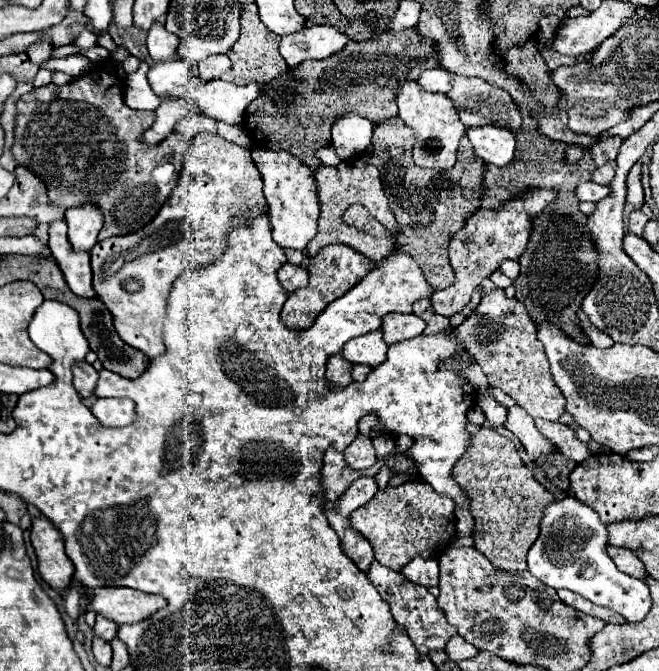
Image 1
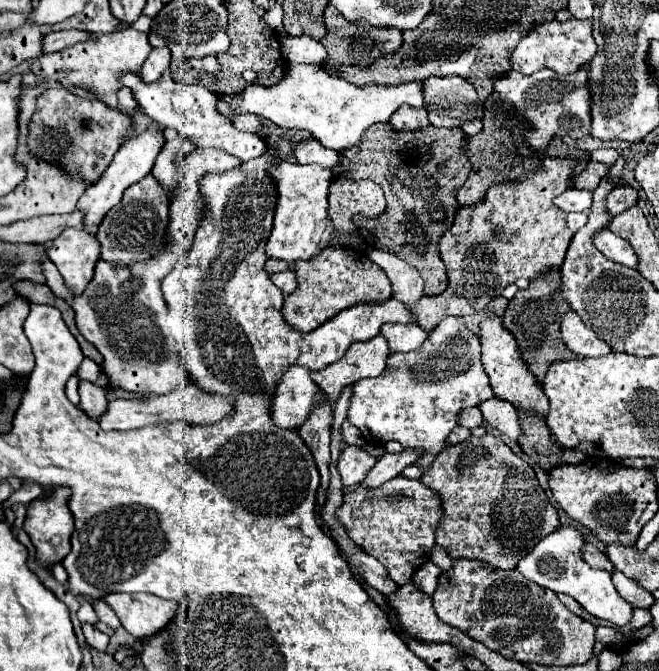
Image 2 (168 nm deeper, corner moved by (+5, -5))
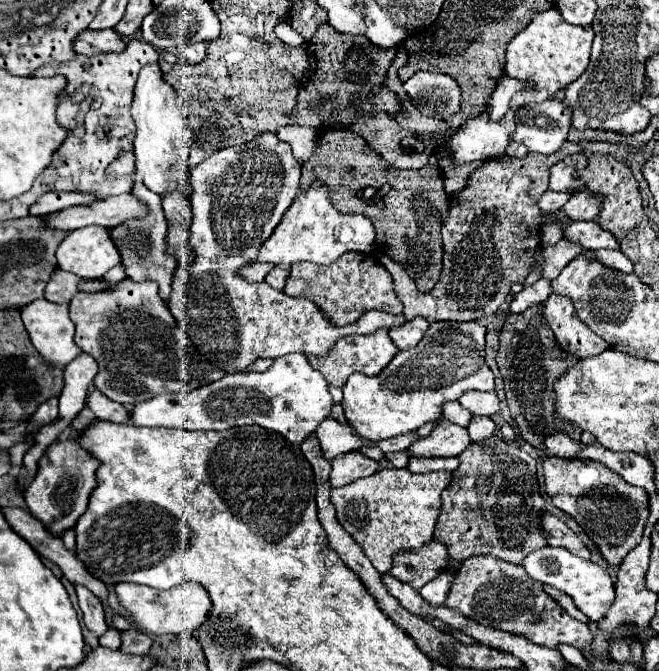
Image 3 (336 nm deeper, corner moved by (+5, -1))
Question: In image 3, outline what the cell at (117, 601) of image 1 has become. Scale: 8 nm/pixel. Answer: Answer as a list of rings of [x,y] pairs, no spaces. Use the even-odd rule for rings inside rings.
[[[118,583],[114,589],[116,589],[120,605],[132,615],[136,629],[146,631],[150,635],[192,633],[206,621],[208,611],[212,607],[208,593],[204,593],[204,589],[198,583],[182,583],[168,591],[144,587],[144,585],[136,585],[136,583]]]

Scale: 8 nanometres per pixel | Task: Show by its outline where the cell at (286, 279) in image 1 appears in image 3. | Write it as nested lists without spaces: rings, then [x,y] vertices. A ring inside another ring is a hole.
[[[274,267],[268,275],[266,275],[266,283],[272,285],[274,289],[284,289],[288,279],[288,269],[286,267]]]

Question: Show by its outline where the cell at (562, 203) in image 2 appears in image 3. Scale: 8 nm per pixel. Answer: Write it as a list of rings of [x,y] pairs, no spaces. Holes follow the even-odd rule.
[[[546,191],[546,193],[540,197],[538,207],[540,207],[542,211],[546,211],[546,213],[556,213],[556,211],[560,211],[560,209],[566,205],[568,197],[570,197],[570,193],[568,193],[568,191],[564,191],[564,193]]]

